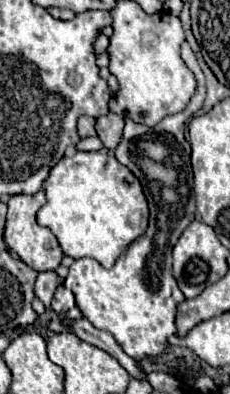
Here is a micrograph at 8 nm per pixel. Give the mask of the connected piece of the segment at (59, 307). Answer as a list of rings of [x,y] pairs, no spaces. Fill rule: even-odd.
[[[59,285],[57,287],[57,291],[55,291],[55,297],[53,297],[53,311],[55,313],[65,313],[67,309],[71,309],[71,307],[75,307],[75,297],[73,297],[73,293],[69,291],[69,289],[65,289],[63,285]]]

